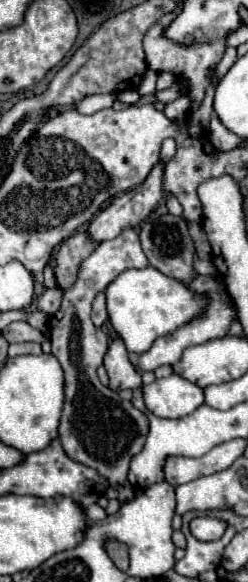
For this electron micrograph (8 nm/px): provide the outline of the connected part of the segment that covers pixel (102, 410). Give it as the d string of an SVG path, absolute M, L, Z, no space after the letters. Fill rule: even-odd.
M125 227L119 237L103 241L97 249L79 263L77 281L63 291L61 309L51 317L51 345L53 355L59 359L65 371L65 405L59 423L59 439L65 453L85 465L95 469L103 479L109 481L119 495L119 503L129 503L135 497L133 485L127 479L129 461L143 449L149 423L147 417L137 411L131 401L123 401L117 393L101 385L97 379L97 367L103 361L107 351L107 335L91 323L91 303L99 291L105 287L125 269L143 269L147 267L147 257L141 249L141 241L135 227Z

